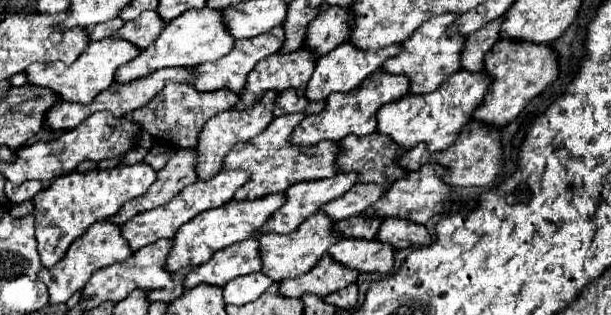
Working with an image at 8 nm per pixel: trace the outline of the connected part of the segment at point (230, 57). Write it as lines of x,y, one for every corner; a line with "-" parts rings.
275,27
269,33
263,33
259,37
251,37
251,39
239,39
235,41
235,49
231,53
227,53
225,57
221,57
215,63
207,63
207,65
199,65
197,69
197,79
193,81
193,87
199,91
217,91
217,89
231,89
235,93
241,93
245,89
247,83
247,75
251,73
251,69
263,59
269,57
271,53
277,53
283,47
285,41
285,29
283,27

